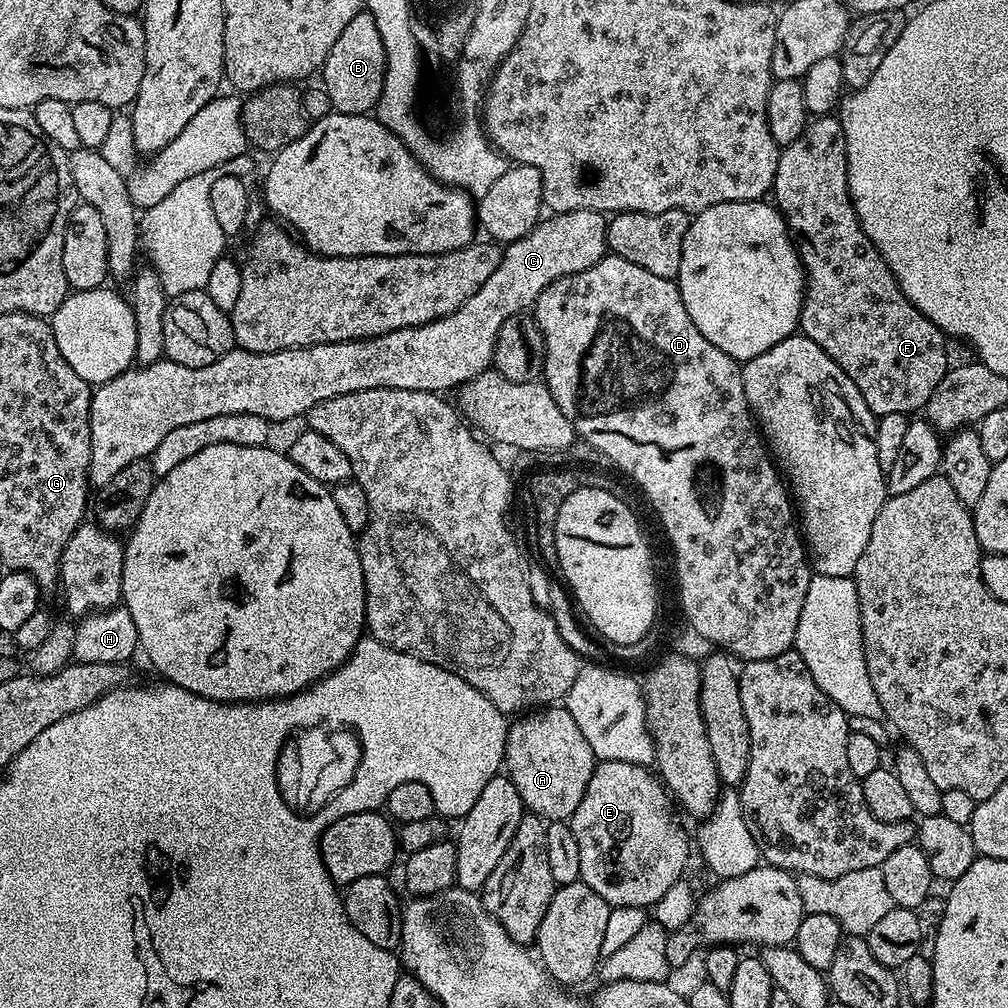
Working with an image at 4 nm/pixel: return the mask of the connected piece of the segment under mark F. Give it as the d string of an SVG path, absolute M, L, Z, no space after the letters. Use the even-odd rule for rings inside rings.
M835 115L809 119L804 133L781 147L771 195L788 224L788 231L795 237L800 262L804 265L806 283L799 331L842 366L850 382L858 386L873 416L919 413L928 403L930 394L934 394L938 382L948 373L949 341L942 329L934 326L934 322L902 294L890 266L886 266L874 242L866 238L848 193L846 138Z

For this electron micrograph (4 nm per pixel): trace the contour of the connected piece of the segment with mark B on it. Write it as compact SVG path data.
M367 10L359 12L330 48L330 54L320 71L322 87L327 90L333 109L355 116L373 111L379 105L384 89L386 68L385 46L372 13Z

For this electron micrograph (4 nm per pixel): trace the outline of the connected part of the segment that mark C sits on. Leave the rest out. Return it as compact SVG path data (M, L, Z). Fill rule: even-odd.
M570 210L569 212L558 212L549 215L547 218L541 219L539 223L533 226L522 238L507 245L500 253L500 261L498 262L498 270L494 270L494 274L490 274L490 278L486 278L486 282L482 282L482 286L474 294L470 294L470 298L466 298L466 302L462 302L462 306L458 306L456 312L446 314L442 318L430 321L429 324L423 324L417 328L403 328L402 330L394 330L390 334L382 334L374 338L366 338L365 340L343 340L342 342L330 342L329 344L311 344L305 348L291 348L290 350L278 350L277 352L246 352L243 350L233 350L228 352L222 358L218 358L218 362L210 362L210 366L198 366L191 368L190 366L182 366L178 362L170 359L162 359L153 364L145 364L143 366L133 366L127 368L122 374L118 374L118 378L114 378L110 382L99 385L93 391L92 401L90 402L90 470L88 471L88 483L93 489L99 490L106 486L106 482L110 482L110 478L114 478L114 474L118 474L118 470L123 470L126 466L130 466L130 462L135 460L146 460L151 457L152 451L158 446L158 442L162 442L162 438L166 438L166 434L170 434L170 430L178 430L178 426L190 426L190 422L202 422L205 418L218 418L218 414L258 414L262 418L266 418L269 422L277 422L276 420L292 420L295 416L303 417L314 406L318 406L322 401L330 398L338 398L346 394L354 394L362 390L374 390L375 388L397 388L398 390L414 390L415 392L434 392L437 394L448 394L448 391L459 389L461 384L478 378L478 374L489 371L493 367L492 359L494 358L494 346L498 342L498 334L502 330L502 322L506 322L506 318L511 316L519 316L527 313L529 309L535 305L537 298L542 294L542 290L546 290L546 286L550 286L550 282L554 282L563 276L570 274L578 274L582 270L590 270L590 266L597 264L604 255L608 252L608 220L605 213L595 212L594 210Z

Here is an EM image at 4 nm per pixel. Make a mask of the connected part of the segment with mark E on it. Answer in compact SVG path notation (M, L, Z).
M599 761L586 786L586 794L582 802L578 802L578 810L574 810L570 821L578 842L580 880L590 886L594 894L602 894L609 906L617 909L644 908L647 904L648 907L655 906L658 898L662 898L662 894L666 894L666 890L685 875L684 867L688 864L690 832L676 817L677 809L668 789L648 771L645 765L634 762Z

